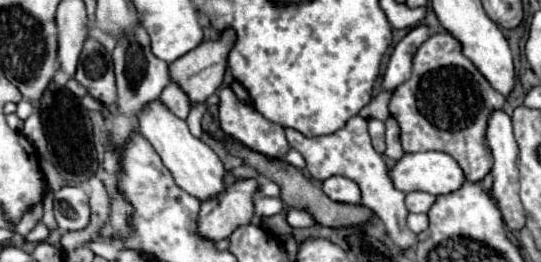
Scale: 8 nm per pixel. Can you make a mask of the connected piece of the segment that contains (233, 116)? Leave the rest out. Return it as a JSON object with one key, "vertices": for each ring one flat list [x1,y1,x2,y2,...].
{"vertices":[[229,85,219,89,219,121,225,133,267,157,283,157,289,151,283,127,241,103]]}

